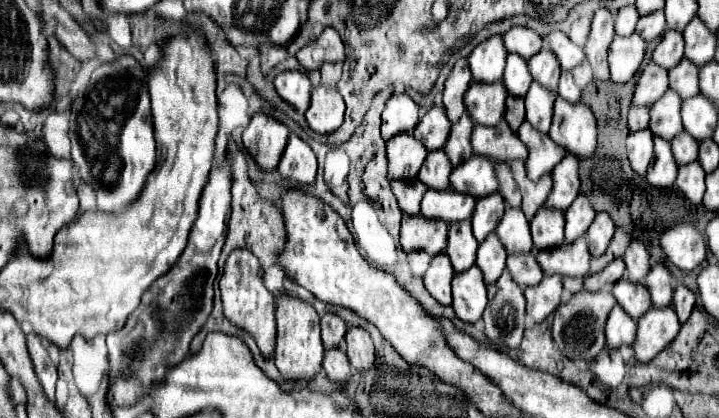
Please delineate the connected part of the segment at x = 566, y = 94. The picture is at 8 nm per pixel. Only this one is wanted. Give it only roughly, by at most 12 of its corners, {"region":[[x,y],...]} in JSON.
{"region":[[562,70],[558,94],[580,102],[582,90],[570,70]]}

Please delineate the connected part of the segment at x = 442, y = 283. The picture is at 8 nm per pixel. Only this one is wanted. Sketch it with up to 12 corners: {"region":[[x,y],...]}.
{"region":[[446,254],[432,258],[424,286],[438,302],[452,304],[454,268]]}

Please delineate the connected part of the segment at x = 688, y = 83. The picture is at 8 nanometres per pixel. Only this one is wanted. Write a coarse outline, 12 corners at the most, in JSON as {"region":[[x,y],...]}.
{"region":[[688,58],[668,70],[670,88],[684,100],[696,96],[698,70]]}

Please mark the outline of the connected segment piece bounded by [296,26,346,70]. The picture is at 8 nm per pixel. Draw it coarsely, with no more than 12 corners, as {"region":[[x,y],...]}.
{"region":[[332,26],[296,58],[306,70],[344,62],[344,42]]}

